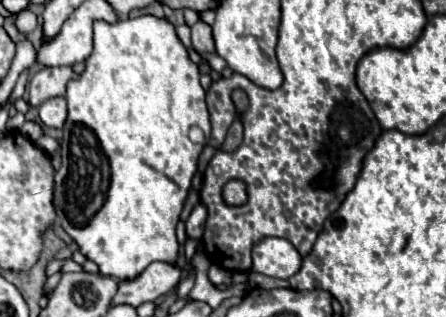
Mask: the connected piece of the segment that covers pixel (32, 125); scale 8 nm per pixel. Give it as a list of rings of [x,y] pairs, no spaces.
[[[26,120],[24,122],[24,126],[20,128],[20,132],[22,134],[26,134],[26,138],[30,138],[32,142],[36,142],[44,132],[42,132],[42,126],[40,124],[36,124],[36,122],[30,122],[30,120]]]

